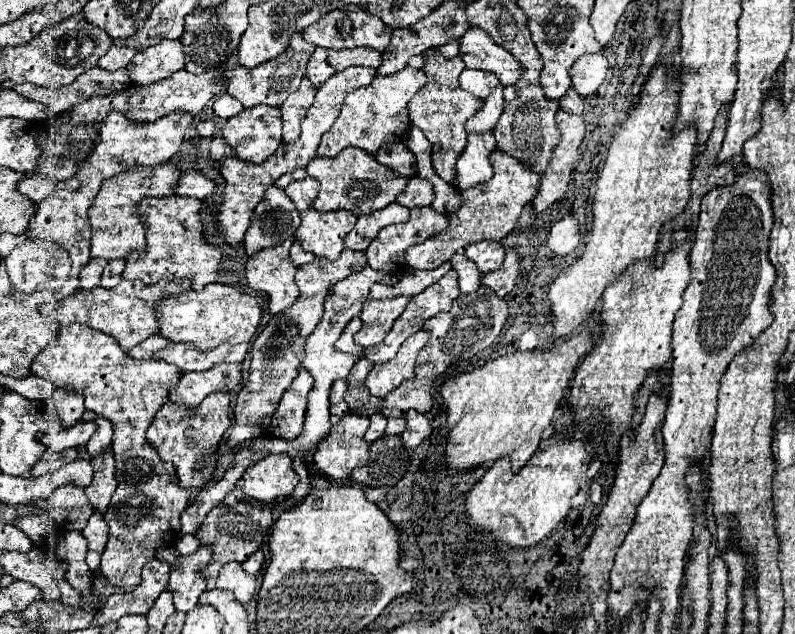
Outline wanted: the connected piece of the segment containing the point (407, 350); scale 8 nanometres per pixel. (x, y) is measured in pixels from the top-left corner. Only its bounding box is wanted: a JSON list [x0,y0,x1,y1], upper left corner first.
[365,331,429,399]

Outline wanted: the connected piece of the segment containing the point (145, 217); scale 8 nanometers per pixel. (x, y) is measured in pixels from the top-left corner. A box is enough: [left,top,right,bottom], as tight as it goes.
[123,197,221,291]

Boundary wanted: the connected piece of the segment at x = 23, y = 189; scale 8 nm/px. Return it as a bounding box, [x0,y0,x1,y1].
[19,173,55,203]

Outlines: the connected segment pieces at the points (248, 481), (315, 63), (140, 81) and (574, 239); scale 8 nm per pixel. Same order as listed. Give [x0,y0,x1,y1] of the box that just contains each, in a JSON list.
[[241,453,299,503],[307,49,335,89],[127,39,185,85],[545,215,581,255]]

